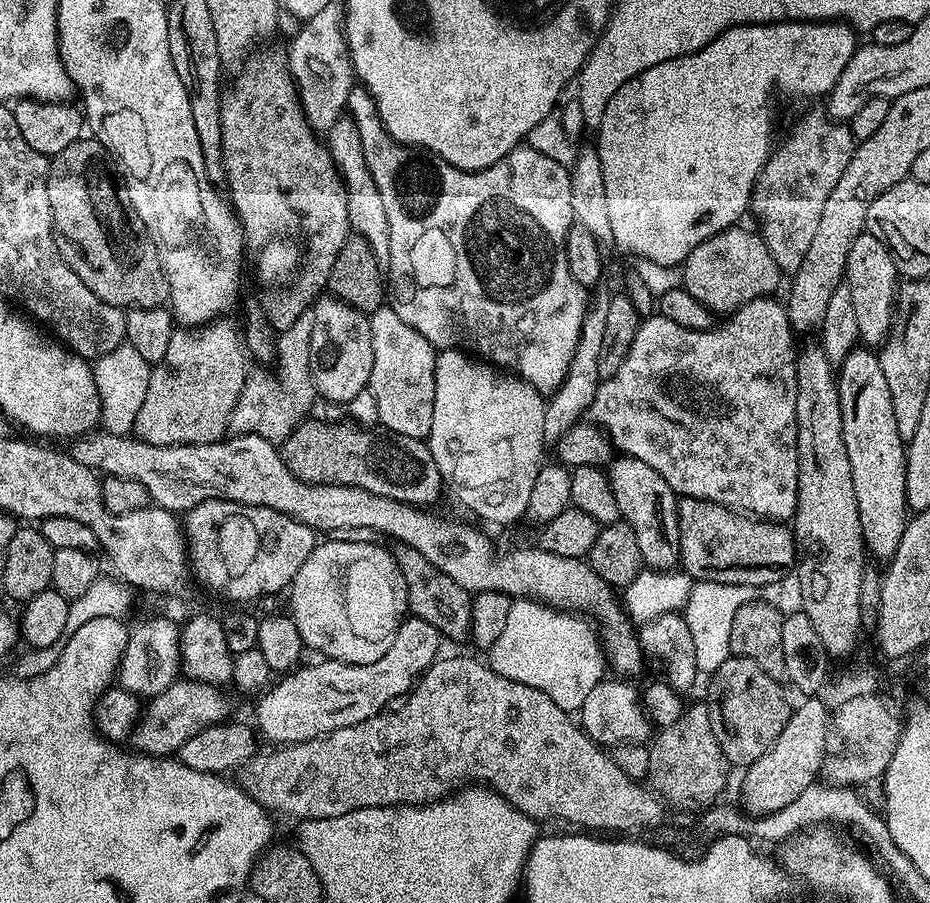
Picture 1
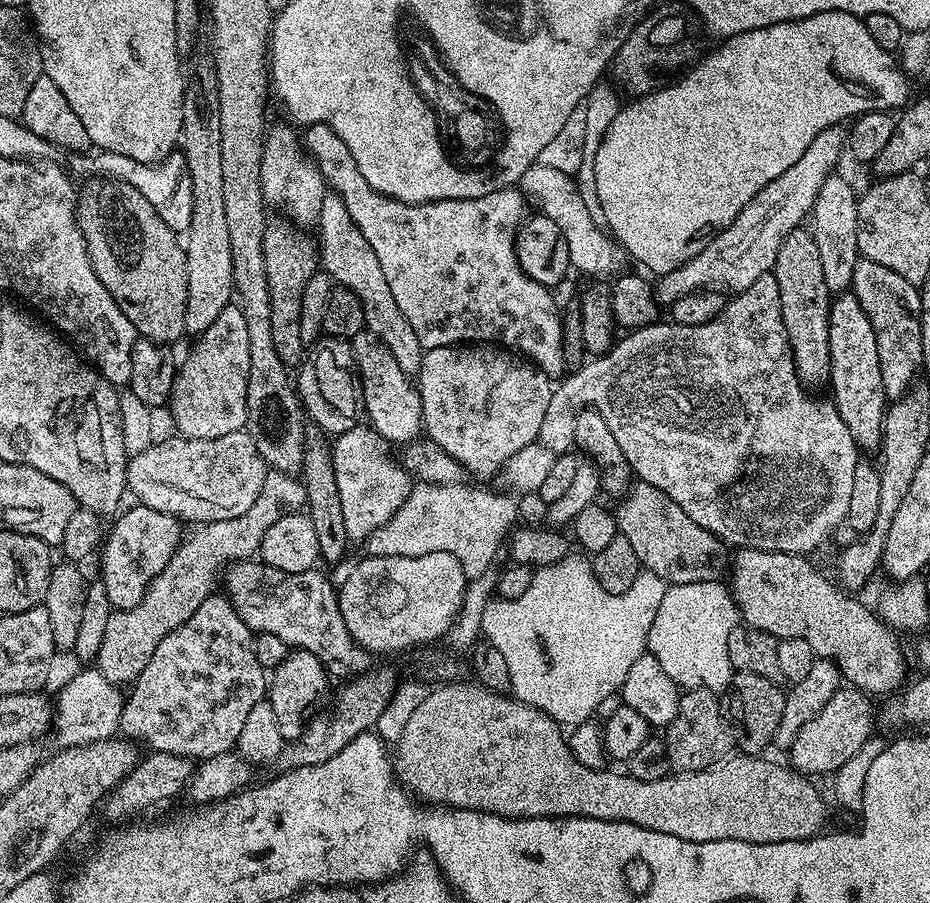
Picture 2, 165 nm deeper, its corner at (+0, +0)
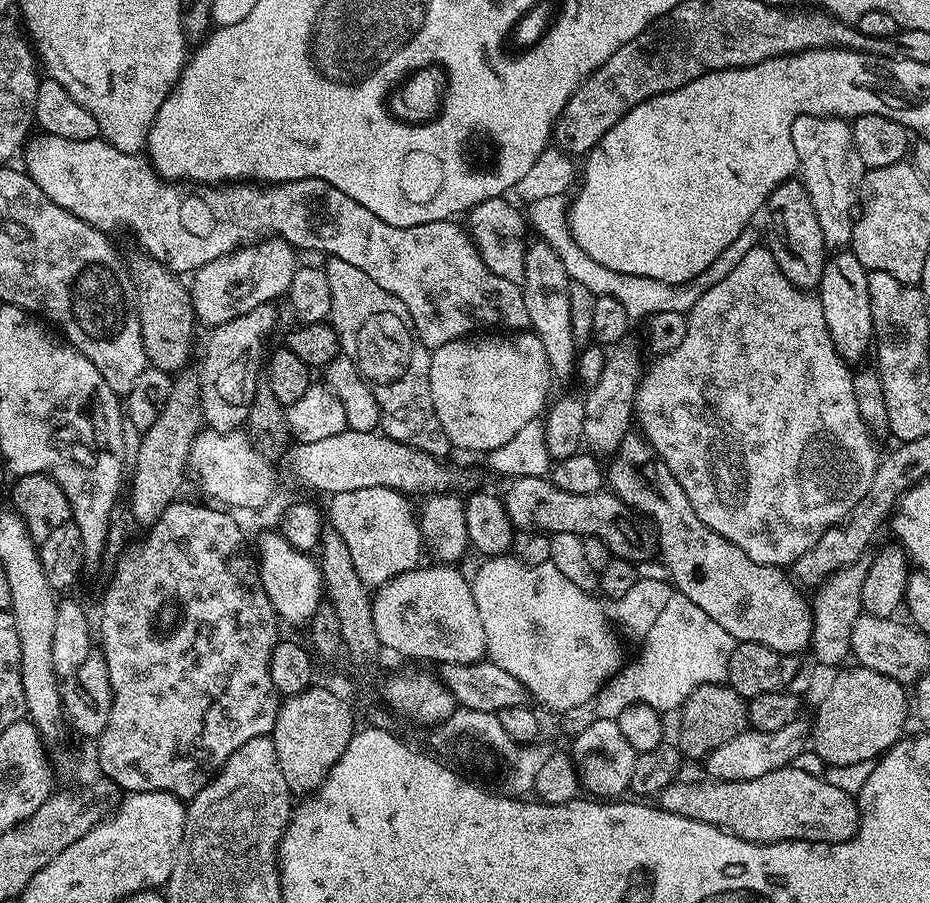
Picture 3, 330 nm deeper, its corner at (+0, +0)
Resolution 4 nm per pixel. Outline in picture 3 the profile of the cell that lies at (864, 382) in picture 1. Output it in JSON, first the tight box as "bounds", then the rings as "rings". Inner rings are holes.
{"bounds":[818,250,874,362],"rings":[[[836,250],[825,259],[822,282],[818,289],[818,299],[822,314],[826,314],[826,326],[838,354],[849,362],[869,355],[874,344],[872,319],[870,318],[870,290],[868,289],[868,269],[858,262],[851,250]]]}

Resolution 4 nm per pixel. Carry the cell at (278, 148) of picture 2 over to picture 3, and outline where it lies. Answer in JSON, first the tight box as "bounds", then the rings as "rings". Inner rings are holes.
{"bounds":[190,238,298,329],"rings":[[[264,238],[259,242],[246,244],[242,248],[230,253],[229,256],[218,258],[214,262],[206,262],[206,266],[196,269],[190,276],[190,291],[192,294],[192,311],[195,319],[208,324],[209,329],[219,327],[220,324],[230,322],[242,312],[254,310],[254,306],[272,304],[276,299],[283,297],[291,286],[291,279],[298,267],[297,249],[279,238]]]}

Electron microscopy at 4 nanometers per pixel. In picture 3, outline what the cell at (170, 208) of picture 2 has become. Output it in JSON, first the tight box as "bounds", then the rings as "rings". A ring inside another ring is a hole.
{"bounds":[22,134,530,350],"rings":[[[40,134],[37,137],[37,140],[32,138],[27,141],[22,152],[22,158],[24,156],[25,165],[23,164],[23,167],[31,180],[38,186],[38,190],[42,190],[42,194],[46,194],[46,198],[50,198],[50,202],[62,206],[62,210],[70,210],[70,214],[82,218],[82,222],[94,226],[99,232],[113,234],[112,232],[118,231],[119,228],[132,228],[137,242],[144,247],[141,249],[147,255],[153,256],[158,262],[162,262],[171,272],[191,274],[196,269],[206,266],[206,262],[214,262],[218,258],[229,256],[237,248],[242,248],[246,244],[259,241],[261,238],[279,237],[297,250],[309,248],[312,252],[328,252],[329,257],[337,256],[342,258],[342,262],[350,262],[350,266],[358,266],[358,270],[366,270],[366,274],[370,274],[370,278],[374,278],[374,282],[378,282],[378,286],[382,286],[382,290],[390,290],[390,294],[402,298],[402,306],[406,306],[406,310],[410,310],[410,318],[418,338],[429,350],[446,346],[446,342],[465,339],[469,334],[477,331],[476,324],[481,324],[484,327],[481,329],[484,330],[524,330],[530,325],[530,314],[526,314],[526,302],[521,285],[506,282],[506,278],[498,278],[498,274],[491,272],[486,266],[486,262],[482,262],[482,258],[476,249],[476,243],[468,235],[467,227],[455,219],[426,222],[425,224],[406,226],[405,228],[390,226],[390,222],[382,222],[382,218],[378,218],[378,214],[370,214],[370,210],[366,210],[366,206],[354,202],[354,198],[342,194],[342,190],[338,190],[333,184],[325,180],[291,180],[285,184],[269,184],[264,187],[257,186],[252,182],[229,182],[223,186],[204,186],[199,190],[192,190],[196,192],[192,192],[188,196],[187,190],[184,189],[187,187],[183,183],[161,180],[157,176],[155,168],[143,155],[118,150],[103,138],[87,140],[86,142],[74,142],[70,138],[58,138],[47,134]]]}

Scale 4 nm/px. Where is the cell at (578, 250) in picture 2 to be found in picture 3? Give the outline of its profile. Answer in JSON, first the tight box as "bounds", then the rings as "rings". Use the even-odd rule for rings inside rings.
{"bounds":[526,195,762,320],"rings":[[[565,195],[547,196],[541,200],[529,203],[526,208],[526,218],[531,229],[544,240],[562,260],[562,266],[565,267],[568,279],[575,284],[585,286],[591,293],[596,296],[612,297],[621,301],[625,307],[629,319],[641,320],[647,319],[654,313],[682,313],[687,315],[688,311],[693,308],[694,303],[702,298],[702,294],[711,286],[716,286],[722,282],[734,267],[742,262],[742,258],[750,252],[752,248],[759,245],[762,238],[762,232],[756,228],[757,225],[751,224],[745,227],[738,238],[734,238],[730,245],[718,254],[710,262],[706,270],[701,274],[695,275],[692,279],[680,284],[661,282],[654,278],[644,278],[641,275],[622,274],[602,266],[601,263],[590,258],[585,251],[573,240],[572,232],[568,228],[568,200]]]}

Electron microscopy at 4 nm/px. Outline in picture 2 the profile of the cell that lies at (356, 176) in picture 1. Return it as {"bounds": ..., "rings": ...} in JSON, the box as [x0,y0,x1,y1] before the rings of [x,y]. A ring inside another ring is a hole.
{"bounds":[318,194,422,374],"rings":[[[335,194],[325,195],[322,210],[318,217],[320,236],[318,235],[318,260],[329,279],[339,287],[348,288],[358,298],[364,315],[364,327],[371,332],[381,344],[394,354],[394,362],[402,366],[409,374],[419,373],[422,349],[418,342],[418,334],[406,322],[402,310],[398,310],[398,302],[394,302],[394,294],[386,282],[386,274],[378,263],[376,252],[370,250],[370,242],[362,238],[362,230],[350,218],[350,210]]]}

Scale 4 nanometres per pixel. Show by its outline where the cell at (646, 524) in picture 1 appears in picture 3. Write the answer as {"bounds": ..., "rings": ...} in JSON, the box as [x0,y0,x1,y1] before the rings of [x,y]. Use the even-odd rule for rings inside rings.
{"bounds":[522,239,578,381],"rings":[[[542,239],[531,241],[524,255],[524,282],[522,291],[526,314],[530,314],[530,328],[546,350],[550,370],[557,381],[573,379],[577,375],[578,345],[570,330],[570,286],[562,260]]]}

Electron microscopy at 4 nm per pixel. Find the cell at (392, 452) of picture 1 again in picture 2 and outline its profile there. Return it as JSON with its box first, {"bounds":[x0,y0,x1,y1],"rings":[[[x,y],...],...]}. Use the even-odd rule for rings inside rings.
{"bounds":[94,470,307,685],"rings":[[[268,470],[264,474],[262,490],[258,490],[258,498],[254,498],[254,506],[250,506],[246,514],[201,524],[189,540],[188,537],[181,539],[164,569],[157,572],[144,589],[143,596],[131,608],[113,611],[110,622],[106,622],[106,631],[102,634],[94,661],[100,673],[114,685],[132,684],[146,668],[160,642],[178,630],[178,626],[190,622],[198,606],[213,595],[212,586],[215,582],[217,585],[222,569],[255,557],[260,551],[262,538],[266,538],[266,530],[270,530],[278,518],[292,516],[307,503],[304,485],[295,475]]]}

